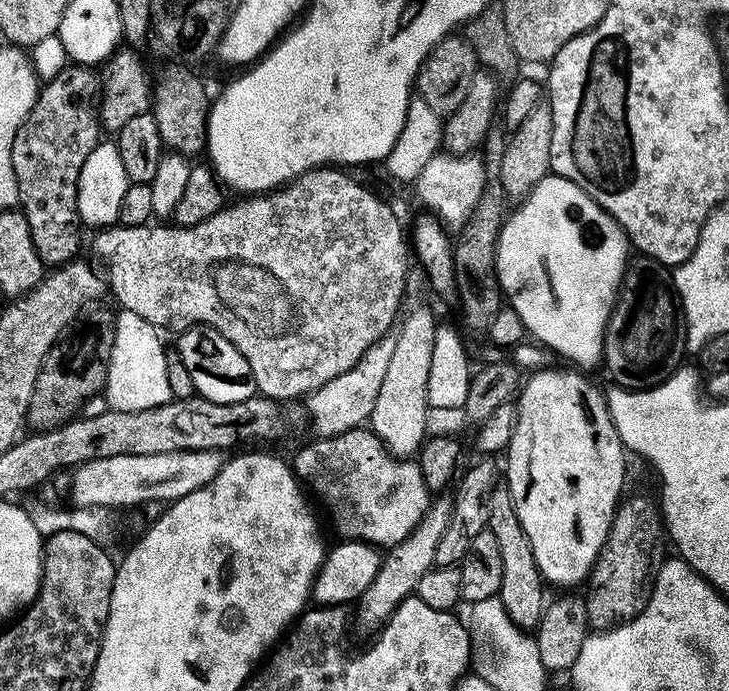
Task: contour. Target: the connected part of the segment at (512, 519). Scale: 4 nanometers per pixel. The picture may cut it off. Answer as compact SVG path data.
M498 486L494 490L494 498L490 498L487 531L494 534L502 557L502 582L498 595L505 606L506 614L517 627L523 630L535 629L540 623L540 616L544 613L546 582L540 576L538 566L534 562L534 550L530 550L530 542L522 530L522 522L518 522L518 514L514 510L514 502L507 487Z

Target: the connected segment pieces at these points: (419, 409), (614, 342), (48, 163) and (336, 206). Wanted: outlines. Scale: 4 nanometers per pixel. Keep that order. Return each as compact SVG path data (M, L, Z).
M416 308L399 325L395 333L394 354L386 369L378 402L374 402L371 431L383 442L384 447L397 458L408 458L426 439L428 428L428 399L426 381L430 378L430 354L434 352L434 334L438 327L436 316L428 308Z
M633 259L624 270L624 282L620 286L616 305L612 307L612 316L608 319L604 331L603 371L608 371L612 375L611 383L621 388L655 388L657 384L665 383L669 379L668 375L683 362L687 342L684 312L680 308L676 289L672 287L672 272L665 265L657 264L655 260Z
M67 66L53 80L47 81L37 91L36 101L22 124L18 126L18 132L12 143L12 165L20 195L18 208L24 213L34 250L45 266L69 263L77 255L76 226L81 223L76 205L79 172L86 162L87 155L96 147L102 136L102 125L93 108L98 100L98 76L92 72L95 71L88 66Z
M336 166L311 168L301 176L289 180L283 188L275 189L263 194L252 194L247 198L240 198L237 204L221 207L210 218L198 222L189 228L171 226L163 228L160 224L145 222L142 226L111 226L97 231L92 240L92 252L98 259L104 260L108 267L106 284L116 295L121 309L133 311L141 315L146 322L150 322L160 330L164 327L183 330L193 326L207 326L218 330L218 334L231 342L235 348L250 362L250 370L254 374L256 390L262 397L272 401L284 402L295 396L307 397L315 388L320 388L330 378L338 378L338 374L346 374L384 336L393 331L397 323L396 314L400 310L400 303L406 297L405 280L410 271L407 256L410 256L410 246L404 242L404 228L396 217L396 212L384 200L379 200L368 188L363 188L356 180L347 176L347 171Z

